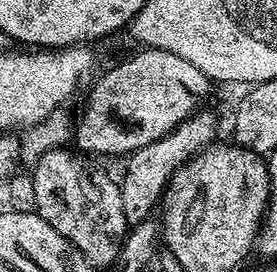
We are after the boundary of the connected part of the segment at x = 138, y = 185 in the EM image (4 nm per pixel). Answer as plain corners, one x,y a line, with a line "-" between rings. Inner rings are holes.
195,113
177,124
175,130
152,142
151,145
143,146
138,151
132,152
124,160
125,172
119,175
121,184
121,196
123,197
123,217
130,228
142,226
149,214
154,214
155,208
162,200
165,186
169,178
182,162
190,155
196,155
204,150
213,140
215,123
212,117
203,113

